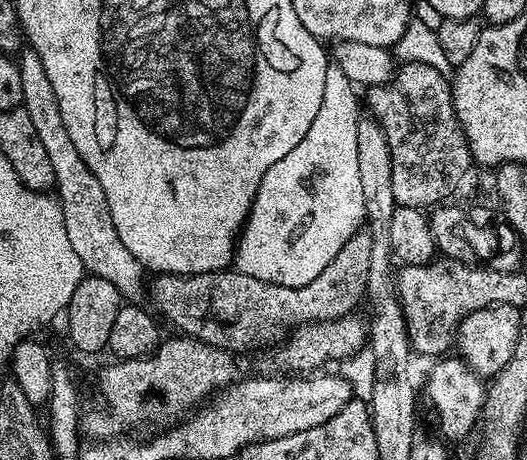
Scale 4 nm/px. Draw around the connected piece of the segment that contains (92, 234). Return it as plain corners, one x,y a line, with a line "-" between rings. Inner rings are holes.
27,48
18,55
17,61
23,93
21,106
29,112
33,125
37,128
37,136
49,155
49,164
53,164
53,190
63,208
65,232
73,244
73,252
77,252
88,275
109,280
109,284
113,284
113,288
117,288
117,292
128,303
142,303
142,298
145,298
145,268
137,260
137,256
133,256
133,252
129,252
129,248
121,244
121,236
117,236
113,216
109,213
109,200
105,200
105,188
101,188
101,180
97,180
97,176
89,172
89,164
81,160
81,152
77,152
77,147
65,128
65,120
61,120
61,107
57,104
53,83
45,72
45,64
41,64
41,56
37,56
35,50

